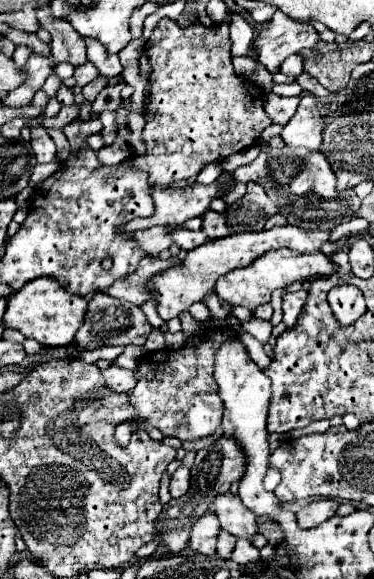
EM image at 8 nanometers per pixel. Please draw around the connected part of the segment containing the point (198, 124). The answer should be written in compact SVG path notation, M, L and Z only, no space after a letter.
M163 18L149 38L145 54L149 56L149 62L153 66L153 72L149 76L149 104L145 110L147 124L143 130L147 154L131 156L131 164L149 172L149 184L169 186L171 182L197 176L205 164L217 162L219 158L223 160L253 146L261 138L261 132L271 124L271 118L263 110L263 90L251 80L239 78L233 70L229 22L223 22L215 30L201 24L183 30L171 18Z

